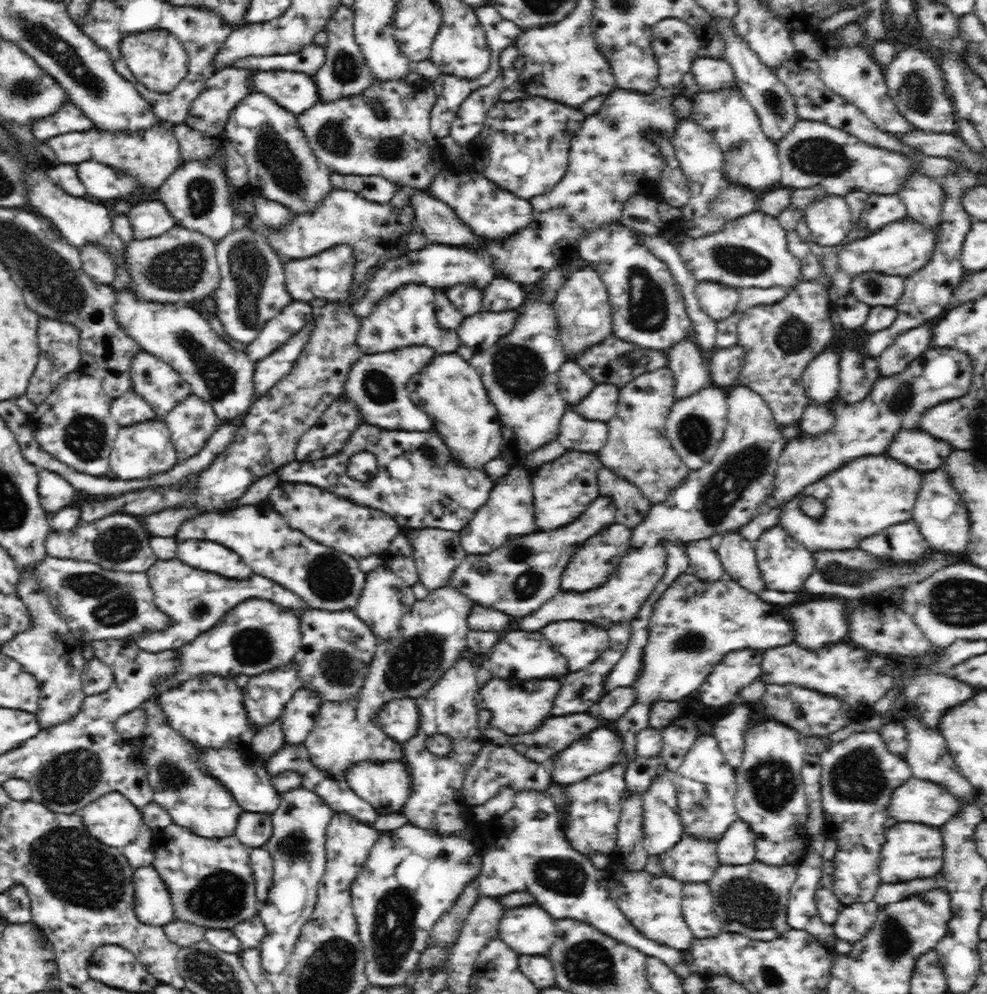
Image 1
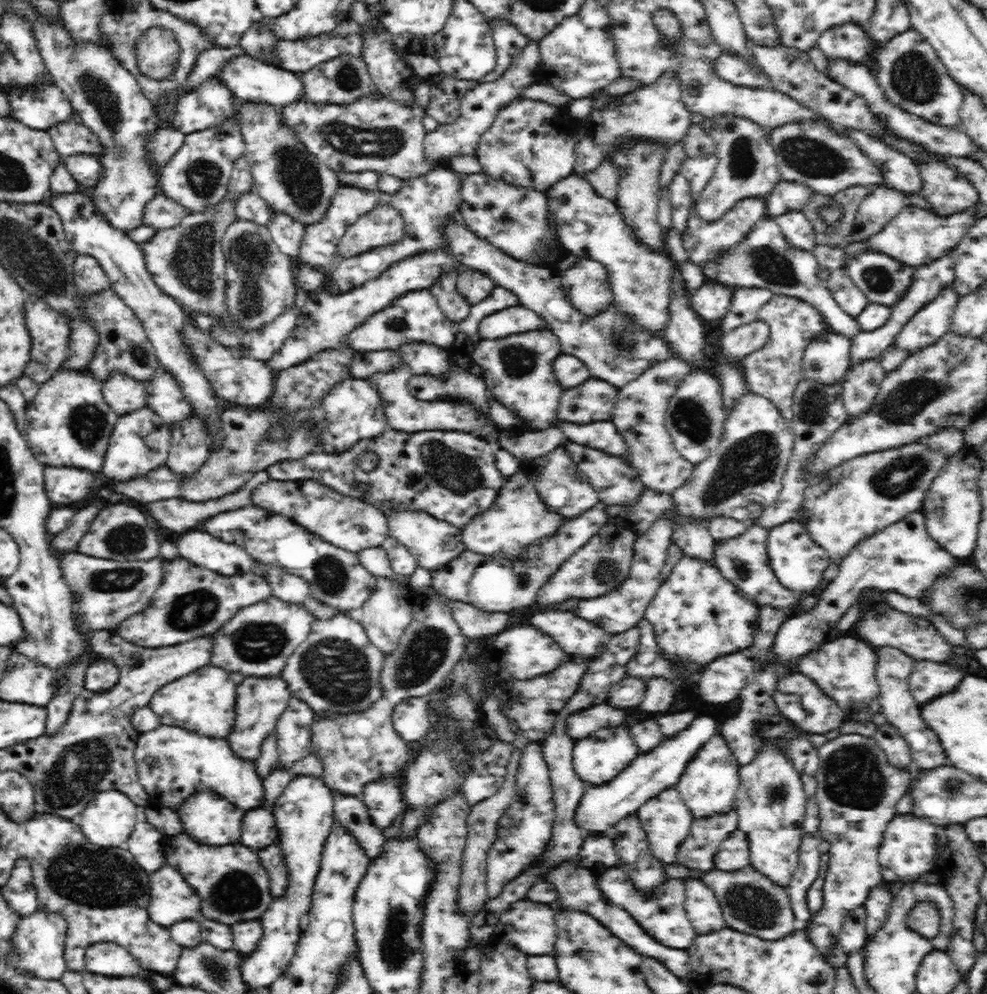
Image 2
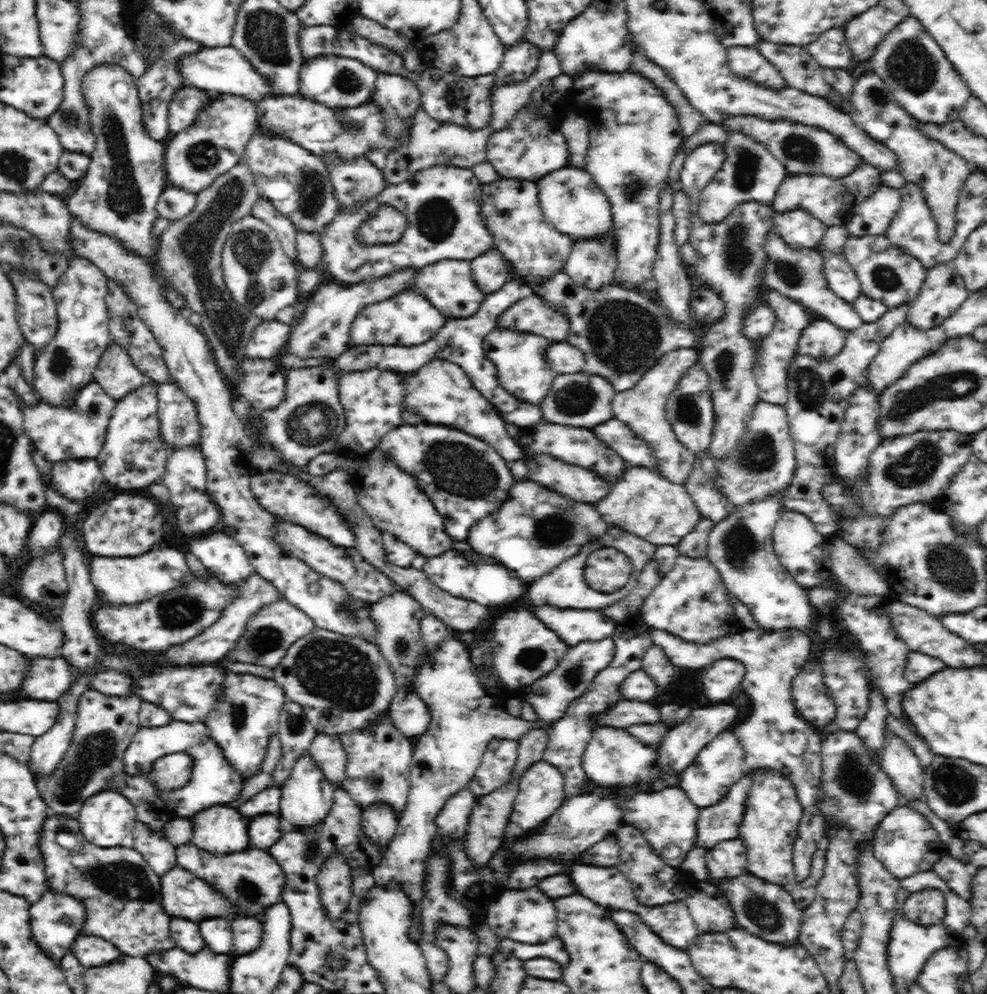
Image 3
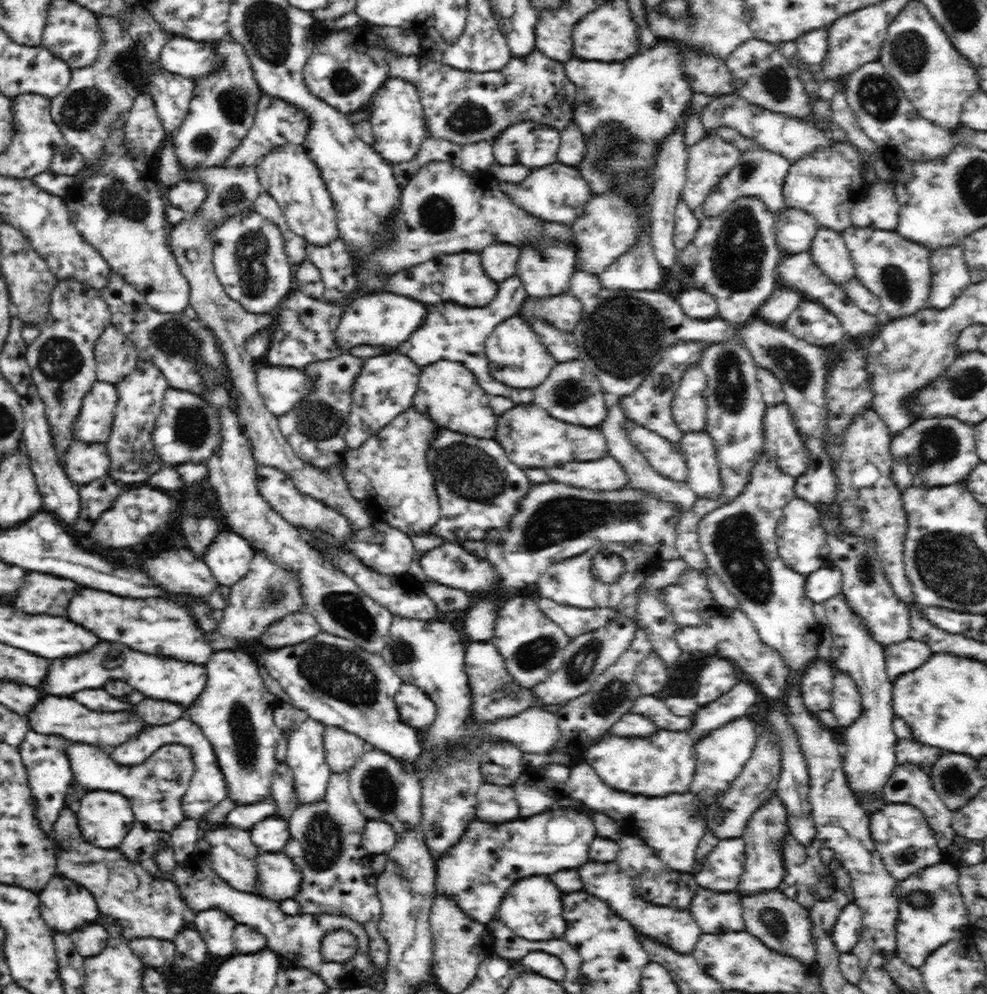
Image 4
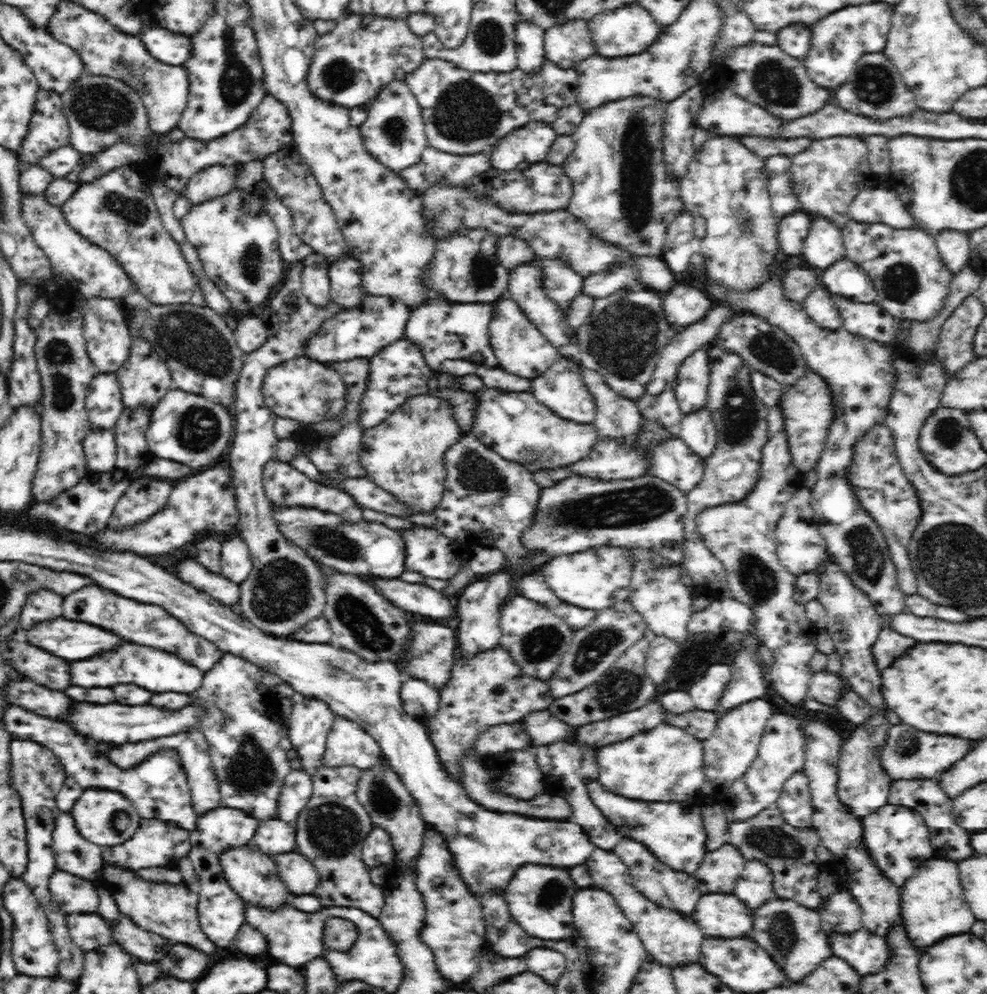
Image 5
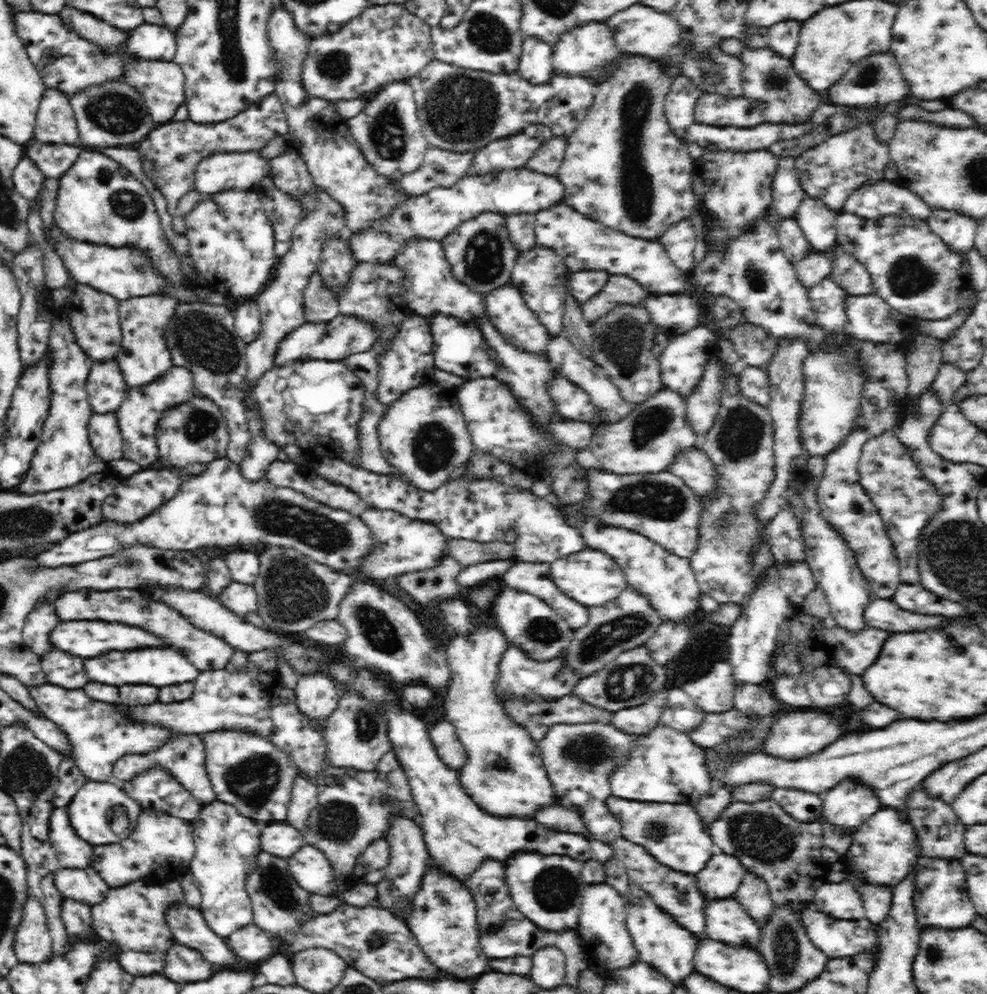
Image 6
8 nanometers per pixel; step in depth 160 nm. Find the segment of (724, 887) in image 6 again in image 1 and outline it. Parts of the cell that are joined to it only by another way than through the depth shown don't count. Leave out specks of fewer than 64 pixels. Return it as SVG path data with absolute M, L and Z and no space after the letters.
M740 818L729 826L716 843L721 864L738 866L756 861L755 834Z

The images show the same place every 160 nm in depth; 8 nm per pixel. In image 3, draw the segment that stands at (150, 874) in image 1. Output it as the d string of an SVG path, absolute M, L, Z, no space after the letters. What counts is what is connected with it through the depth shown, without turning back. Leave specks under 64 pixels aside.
M176 866L172 870L168 870L168 872L162 874L160 880L162 908L172 918L186 919L200 923L201 921L218 917L231 920L236 916L243 916L241 912L238 912L236 907L232 907L230 903L226 903L226 900L222 899L222 895L214 891L214 888L210 887L210 884L206 883L205 880L194 877L185 868Z

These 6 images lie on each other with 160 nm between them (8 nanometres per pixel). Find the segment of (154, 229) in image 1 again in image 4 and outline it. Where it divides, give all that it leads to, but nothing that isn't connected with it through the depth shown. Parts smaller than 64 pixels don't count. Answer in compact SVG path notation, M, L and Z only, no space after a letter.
M180 181L165 190L166 204L180 208L192 214L202 206L206 198L206 190L201 183L194 181Z

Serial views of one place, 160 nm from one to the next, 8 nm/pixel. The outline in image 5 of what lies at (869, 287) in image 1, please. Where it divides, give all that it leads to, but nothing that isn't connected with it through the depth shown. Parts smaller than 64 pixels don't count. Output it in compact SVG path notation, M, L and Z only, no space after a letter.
M851 218L842 226L841 235L847 250L846 257L868 274L878 293L876 302L892 317L921 323L936 317L944 308L952 275L946 264L942 263L935 238L930 233L914 228L890 228L882 223L859 223Z

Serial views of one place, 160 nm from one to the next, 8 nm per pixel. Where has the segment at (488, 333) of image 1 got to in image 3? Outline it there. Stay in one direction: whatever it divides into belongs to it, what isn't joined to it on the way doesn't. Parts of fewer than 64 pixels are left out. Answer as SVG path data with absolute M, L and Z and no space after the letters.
M530 295L510 306L496 321L496 329L536 333L550 342L564 341L569 319L544 303L541 296Z

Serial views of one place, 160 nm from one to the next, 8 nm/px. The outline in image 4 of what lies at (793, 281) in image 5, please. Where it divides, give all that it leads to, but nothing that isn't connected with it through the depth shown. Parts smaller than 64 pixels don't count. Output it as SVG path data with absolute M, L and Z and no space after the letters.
M776 289L768 300L759 308L756 318L768 321L774 325L784 324L797 310L798 305L804 300L794 289Z

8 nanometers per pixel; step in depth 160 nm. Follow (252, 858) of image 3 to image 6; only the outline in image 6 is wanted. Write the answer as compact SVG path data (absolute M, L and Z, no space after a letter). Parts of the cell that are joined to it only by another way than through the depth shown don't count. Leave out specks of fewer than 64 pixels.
M304 845L287 858L288 872L310 894L330 895L336 888L334 870L326 855L312 845Z

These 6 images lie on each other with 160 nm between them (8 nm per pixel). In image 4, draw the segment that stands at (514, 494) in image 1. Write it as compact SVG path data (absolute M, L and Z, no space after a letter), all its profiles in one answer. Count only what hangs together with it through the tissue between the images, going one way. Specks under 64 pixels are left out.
M549 480L531 484L518 506L519 512L511 522L504 529L487 531L484 540L487 559L498 572L500 592L534 584L554 562L579 556L598 542L628 542L630 546L642 542L652 546L654 552L660 552L660 546L664 546L666 550L670 548L670 556L662 556L668 560L674 552L674 526L679 522L679 512L672 503L638 488L592 491Z

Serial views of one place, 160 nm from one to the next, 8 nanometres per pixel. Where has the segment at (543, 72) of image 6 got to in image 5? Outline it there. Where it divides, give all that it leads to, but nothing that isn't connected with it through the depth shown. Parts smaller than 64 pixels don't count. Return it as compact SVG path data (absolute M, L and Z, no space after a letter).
M521 19L516 24L518 69L534 74L541 70L546 60L544 31L537 24Z

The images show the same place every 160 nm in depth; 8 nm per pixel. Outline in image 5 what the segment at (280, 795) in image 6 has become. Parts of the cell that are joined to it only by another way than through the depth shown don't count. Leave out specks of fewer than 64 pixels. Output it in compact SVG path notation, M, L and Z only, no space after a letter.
M224 653L217 664L204 673L201 687L190 694L190 704L204 711L199 729L210 745L211 763L219 782L223 805L252 812L258 820L276 818L278 798L285 776L293 770L284 751L285 734L280 731L278 723L271 719L276 700L272 689L262 684L260 667L231 653Z

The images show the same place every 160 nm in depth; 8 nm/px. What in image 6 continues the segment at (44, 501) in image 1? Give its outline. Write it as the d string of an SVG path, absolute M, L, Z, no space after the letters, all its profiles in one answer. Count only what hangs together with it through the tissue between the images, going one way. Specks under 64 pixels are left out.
M93 413L88 432L90 445L104 464L122 459L122 435L116 413Z

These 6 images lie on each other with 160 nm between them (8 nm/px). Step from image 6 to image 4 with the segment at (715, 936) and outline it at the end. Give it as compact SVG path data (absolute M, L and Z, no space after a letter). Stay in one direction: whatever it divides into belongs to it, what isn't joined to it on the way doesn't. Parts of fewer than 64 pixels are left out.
M699 886L688 909L704 934L746 931L737 892L711 891Z

